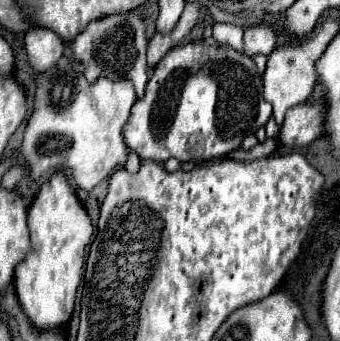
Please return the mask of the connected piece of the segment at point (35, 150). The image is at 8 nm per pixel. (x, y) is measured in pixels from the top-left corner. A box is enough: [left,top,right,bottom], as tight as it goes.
[21,56,137,190]

